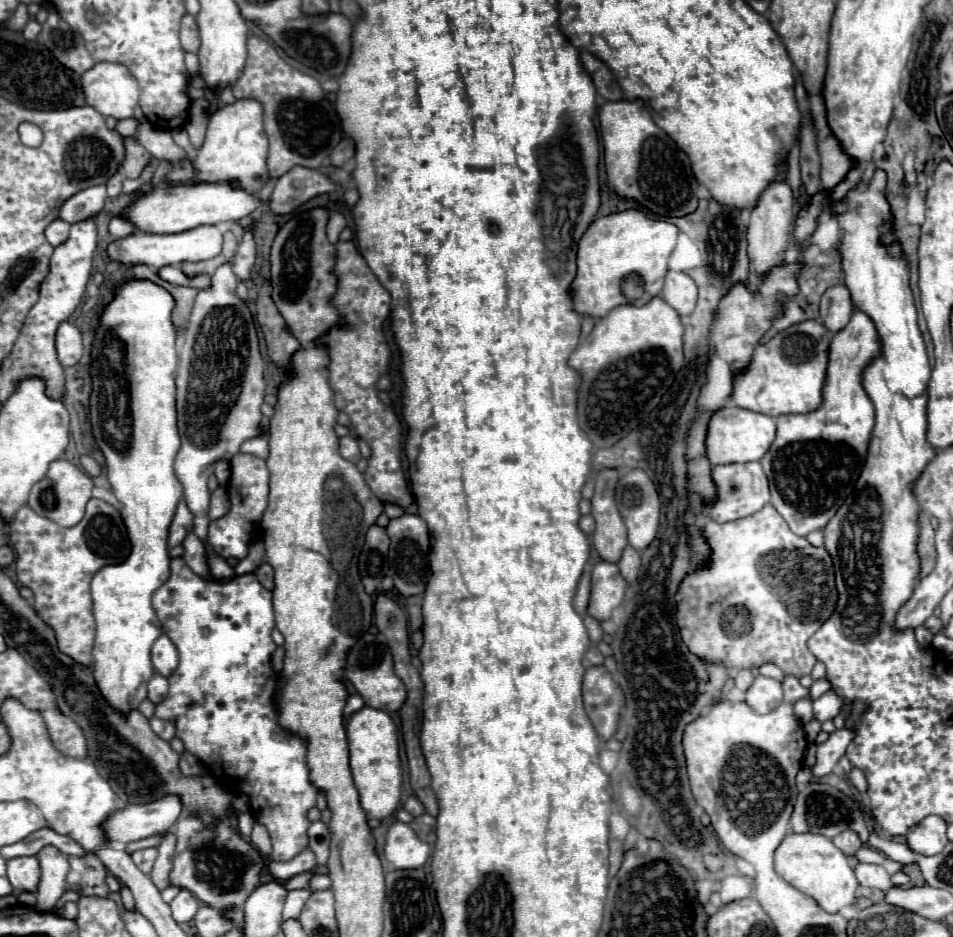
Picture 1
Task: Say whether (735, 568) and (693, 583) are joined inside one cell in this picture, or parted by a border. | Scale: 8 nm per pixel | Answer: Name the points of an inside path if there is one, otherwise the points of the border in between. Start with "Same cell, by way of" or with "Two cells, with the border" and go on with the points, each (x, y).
Same cell, by way of (714, 580)

